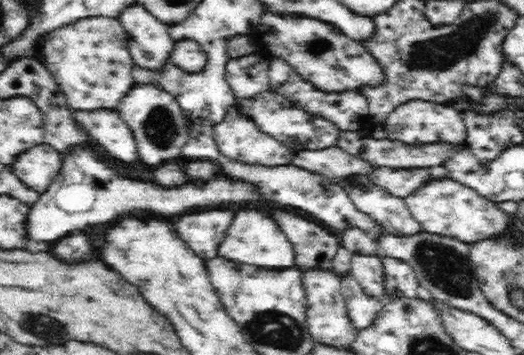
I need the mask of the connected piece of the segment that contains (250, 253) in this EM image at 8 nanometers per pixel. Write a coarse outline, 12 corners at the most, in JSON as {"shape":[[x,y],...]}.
{"shape":[[240,213],[217,256],[278,270],[297,266],[274,219]]}

